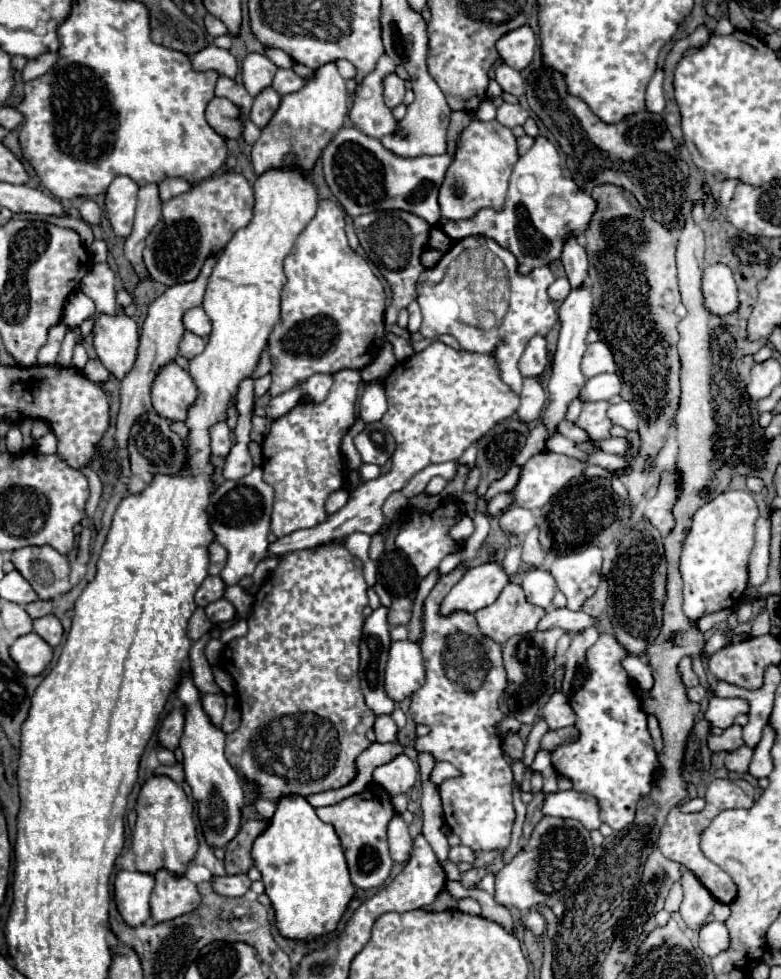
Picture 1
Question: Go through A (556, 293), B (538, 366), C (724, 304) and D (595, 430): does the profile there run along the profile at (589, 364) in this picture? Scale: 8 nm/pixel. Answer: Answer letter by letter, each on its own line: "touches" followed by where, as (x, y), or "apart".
A: apart
B: apart
C: apart
D: apart

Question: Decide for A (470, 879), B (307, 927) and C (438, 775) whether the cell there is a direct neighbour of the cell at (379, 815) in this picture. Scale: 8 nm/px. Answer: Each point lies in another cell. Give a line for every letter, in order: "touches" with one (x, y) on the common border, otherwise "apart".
A: apart
B: touches (341, 846)
C: apart

